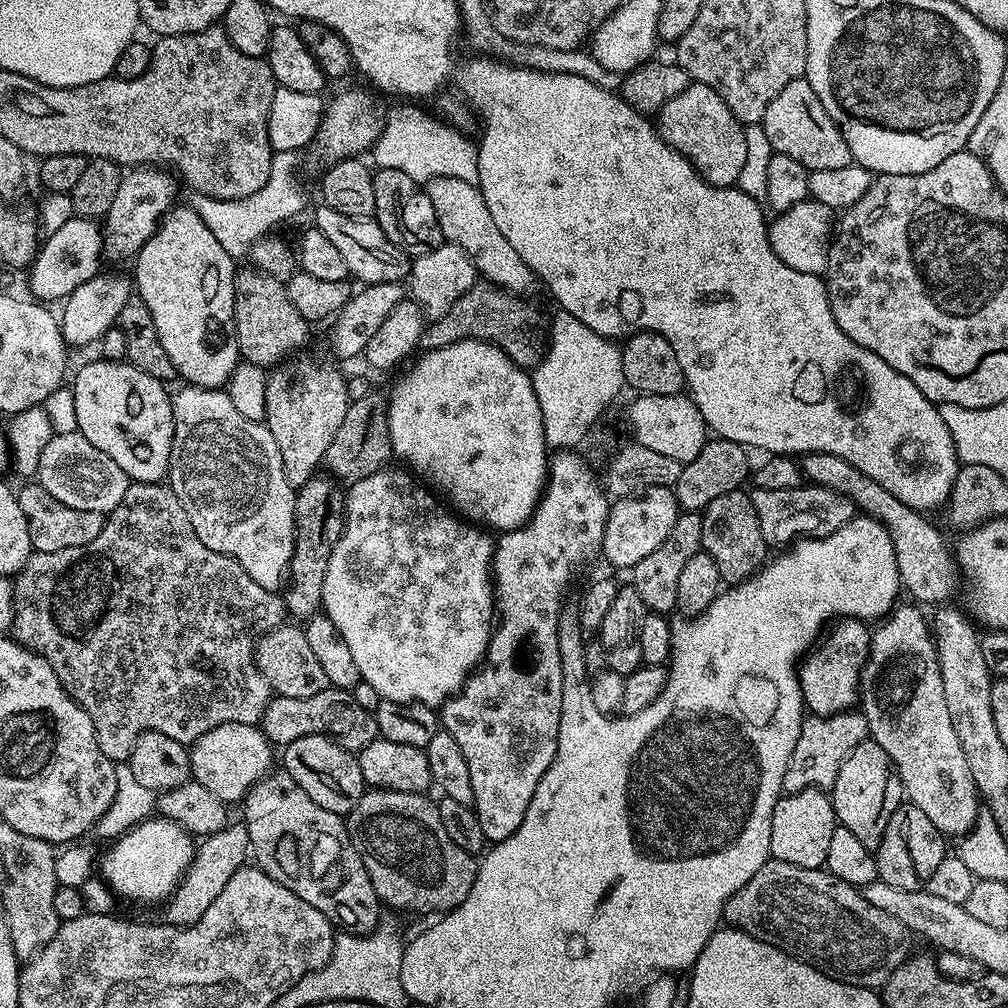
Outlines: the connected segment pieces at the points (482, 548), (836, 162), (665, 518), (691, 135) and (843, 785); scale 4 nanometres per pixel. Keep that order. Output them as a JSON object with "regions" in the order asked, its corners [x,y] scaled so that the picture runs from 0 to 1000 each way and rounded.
{"regions":[[[[389,463],[376,464],[371,470],[359,474],[344,485],[341,525],[335,534],[335,542],[331,542],[327,550],[327,562],[323,562],[323,578],[319,580],[321,594],[319,607],[327,613],[327,617],[331,617],[331,621],[335,621],[335,629],[339,629],[343,642],[351,652],[358,676],[371,681],[378,694],[400,698],[421,698],[424,702],[432,703],[455,687],[456,682],[464,676],[464,672],[472,666],[481,649],[484,648],[484,638],[490,622],[490,580],[488,578],[490,536],[489,533],[483,532],[485,529],[479,523],[457,514],[451,507],[441,503],[408,467],[400,463],[397,463],[398,465]]],[[[801,77],[784,81],[764,105],[760,105],[757,117],[760,137],[764,137],[767,151],[781,153],[788,161],[796,161],[803,171],[812,169],[835,169],[840,163],[846,162],[843,145],[839,145],[839,137],[835,137],[833,127],[819,113],[815,101],[812,101],[812,93],[804,85]]],[[[642,484],[630,492],[617,492],[606,497],[601,526],[597,534],[597,552],[611,563],[626,565],[637,554],[653,546],[665,526],[669,526],[671,513],[677,505],[671,498],[670,487],[666,484]]],[[[684,82],[677,93],[670,94],[661,101],[661,105],[657,105],[649,122],[657,138],[685,160],[695,179],[713,187],[724,187],[730,183],[740,161],[739,124],[728,117],[724,105],[720,105],[704,85]]],[[[864,732],[843,744],[843,752],[835,756],[835,764],[831,764],[823,789],[832,820],[843,823],[855,839],[866,843],[875,835],[875,827],[879,827],[883,808],[887,808],[898,793],[897,781],[885,754]]]]}

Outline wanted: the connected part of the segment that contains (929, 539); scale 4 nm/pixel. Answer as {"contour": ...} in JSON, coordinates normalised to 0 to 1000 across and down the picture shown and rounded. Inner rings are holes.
{"contour":[[[800,448],[793,453],[792,459],[799,477],[843,494],[845,501],[856,511],[866,512],[872,520],[879,522],[883,538],[887,538],[893,582],[900,590],[902,587],[906,591],[902,591],[906,596],[914,600],[925,599],[924,601],[943,596],[940,594],[947,589],[948,578],[951,580],[954,575],[952,565],[948,562],[942,540],[937,537],[936,530],[921,517],[922,513],[918,509],[899,502],[899,498],[891,498],[891,494],[887,494],[883,486],[871,482],[867,474],[859,474],[855,466],[843,462],[843,458],[839,458],[839,454],[831,454],[831,450]]]}

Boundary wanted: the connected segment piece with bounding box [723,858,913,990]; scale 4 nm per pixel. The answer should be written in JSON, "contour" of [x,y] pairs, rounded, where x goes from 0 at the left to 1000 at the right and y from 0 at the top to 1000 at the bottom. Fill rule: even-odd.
{"contour":[[[765,851],[752,867],[748,867],[748,871],[744,871],[744,875],[740,875],[740,879],[736,879],[736,883],[729,885],[720,895],[717,912],[733,925],[744,927],[752,931],[752,935],[760,935],[800,954],[820,968],[866,982],[876,981],[883,966],[887,966],[906,943],[906,930],[901,921],[883,911],[883,907],[871,903],[871,899],[863,899],[854,882],[827,871],[817,861],[797,861]]]}

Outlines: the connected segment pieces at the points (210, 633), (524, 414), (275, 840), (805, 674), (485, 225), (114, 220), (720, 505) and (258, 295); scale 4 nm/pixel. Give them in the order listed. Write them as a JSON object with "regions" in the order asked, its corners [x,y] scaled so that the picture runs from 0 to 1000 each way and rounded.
{"regions":[[[[163,478],[128,479],[121,498],[112,508],[106,509],[101,530],[93,534],[85,542],[73,542],[69,546],[54,546],[53,548],[33,547],[22,565],[16,568],[12,581],[14,593],[14,609],[10,624],[11,634],[37,647],[58,669],[58,677],[89,708],[89,716],[93,716],[93,728],[99,737],[101,748],[112,756],[126,755],[133,744],[137,732],[142,726],[165,728],[165,732],[173,732],[173,736],[189,740],[200,728],[212,724],[212,720],[220,720],[224,716],[257,719],[262,713],[262,705],[272,689],[270,682],[260,673],[260,665],[254,660],[254,639],[259,631],[271,627],[284,615],[282,592],[277,586],[256,581],[244,565],[232,554],[224,550],[216,550],[216,546],[208,546],[196,530],[192,530],[192,522],[188,522],[188,514],[185,506],[181,506],[181,498],[177,498],[177,490]]],[[[455,337],[446,343],[424,346],[417,352],[408,358],[408,360],[410,359],[409,366],[390,383],[389,389],[387,388],[385,393],[385,422],[387,423],[390,453],[394,457],[402,456],[402,458],[397,458],[404,461],[426,485],[436,489],[457,513],[463,514],[473,521],[483,522],[485,525],[496,524],[497,529],[502,529],[507,524],[518,523],[527,514],[532,501],[536,499],[536,491],[540,489],[540,482],[544,474],[546,455],[546,445],[540,437],[538,427],[538,407],[534,407],[534,395],[530,391],[527,372],[521,366],[515,365],[493,341],[484,341],[481,337]]],[[[281,764],[271,765],[257,774],[242,791],[240,801],[240,813],[247,825],[248,845],[252,851],[254,848],[253,860],[272,871],[272,875],[284,879],[284,883],[292,883],[300,895],[308,895],[312,903],[332,915],[340,924],[350,927],[373,924],[378,916],[379,894],[373,890],[367,867],[363,867],[363,859],[359,859],[359,851],[347,831],[345,818],[338,807],[319,804],[319,800],[315,800],[315,796],[312,796],[312,792],[308,792],[308,788],[304,788],[304,784],[300,784],[300,780],[296,780],[296,776],[292,776],[292,772]]],[[[834,613],[820,624],[819,630],[795,654],[792,660],[798,701],[807,710],[826,710],[850,701],[853,674],[859,661],[865,623],[858,616]]],[[[431,177],[424,180],[423,193],[429,201],[427,209],[435,212],[435,224],[441,239],[462,248],[473,271],[483,281],[491,282],[493,286],[509,292],[524,292],[520,290],[527,288],[530,272],[524,267],[522,260],[514,256],[510,244],[506,244],[506,240],[502,240],[502,235],[494,229],[472,183],[458,181],[456,177]]],[[[137,165],[122,174],[111,204],[103,215],[102,253],[106,259],[134,257],[144,240],[158,226],[159,219],[171,208],[178,182],[172,172],[164,171],[164,168],[153,165]]],[[[741,487],[716,490],[716,494],[708,494],[708,498],[704,498],[704,502],[696,506],[694,542],[708,556],[714,566],[715,576],[723,580],[735,579],[754,566],[763,555],[764,542],[756,534],[756,522],[752,522],[752,510]]],[[[238,268],[234,272],[234,338],[239,354],[245,360],[266,367],[301,346],[298,344],[306,337],[308,321],[300,315],[300,312],[296,312],[296,308],[292,308],[292,300],[288,300],[283,279],[273,278],[257,268],[249,269]]]]}

